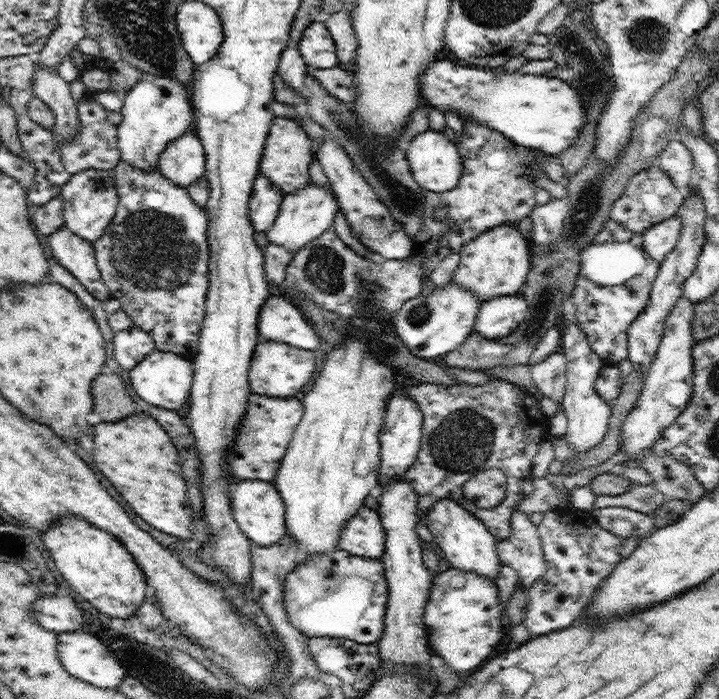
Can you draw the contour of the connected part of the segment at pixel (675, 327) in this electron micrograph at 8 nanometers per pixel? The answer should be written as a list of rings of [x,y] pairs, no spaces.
[[[682,296],[670,315],[666,319],[664,334],[656,357],[644,378],[645,386],[640,391],[635,406],[630,410],[628,418],[622,424],[622,443],[620,449],[628,455],[626,464],[640,466],[644,459],[644,452],[653,449],[656,440],[662,437],[662,431],[669,427],[680,413],[688,407],[688,401],[694,393],[694,365],[692,358],[692,318],[694,318],[693,304],[688,298]]]

